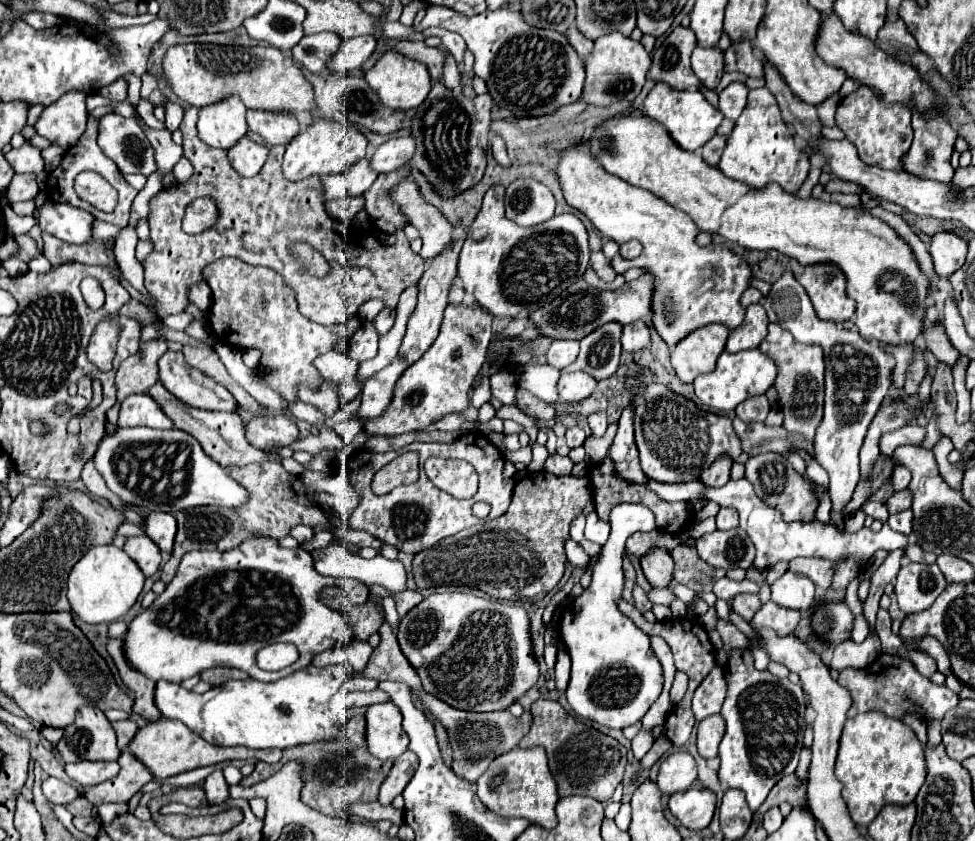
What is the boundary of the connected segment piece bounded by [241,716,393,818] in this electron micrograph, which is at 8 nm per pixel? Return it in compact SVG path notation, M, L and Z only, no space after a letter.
M351 716L345 724L345 730L339 734L335 740L323 740L315 744L301 744L283 750L283 758L277 764L267 764L267 762L257 762L255 770L251 776L243 778L243 786L257 784L261 780L267 780L275 772L279 772L287 762L297 760L301 764L301 776L303 776L303 788L301 788L301 800L327 814L327 816L341 816L347 818L347 806L357 804L357 802L373 802L377 800L379 786L387 778L393 762L387 760L377 760L367 752L365 744L365 716Z

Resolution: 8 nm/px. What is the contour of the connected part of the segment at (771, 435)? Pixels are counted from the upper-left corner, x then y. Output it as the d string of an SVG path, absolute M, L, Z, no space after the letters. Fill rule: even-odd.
M735 418L733 428L743 442L743 452L747 452L749 456L757 456L763 452L783 454L785 450L791 450L791 448L805 448L809 454L813 454L813 442L805 442L801 436L789 434L781 426L769 428L763 422L745 424L739 418Z

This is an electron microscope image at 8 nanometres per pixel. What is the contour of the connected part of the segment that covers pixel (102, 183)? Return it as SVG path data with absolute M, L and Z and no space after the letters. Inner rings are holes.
M81 172L75 178L75 192L99 210L113 210L117 204L117 190L95 172Z

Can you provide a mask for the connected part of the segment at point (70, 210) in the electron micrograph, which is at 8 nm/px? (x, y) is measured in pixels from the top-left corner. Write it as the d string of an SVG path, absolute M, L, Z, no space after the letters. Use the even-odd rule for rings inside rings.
M45 200L39 210L41 230L71 244L81 244L91 238L91 220L95 220L93 214L53 200Z

